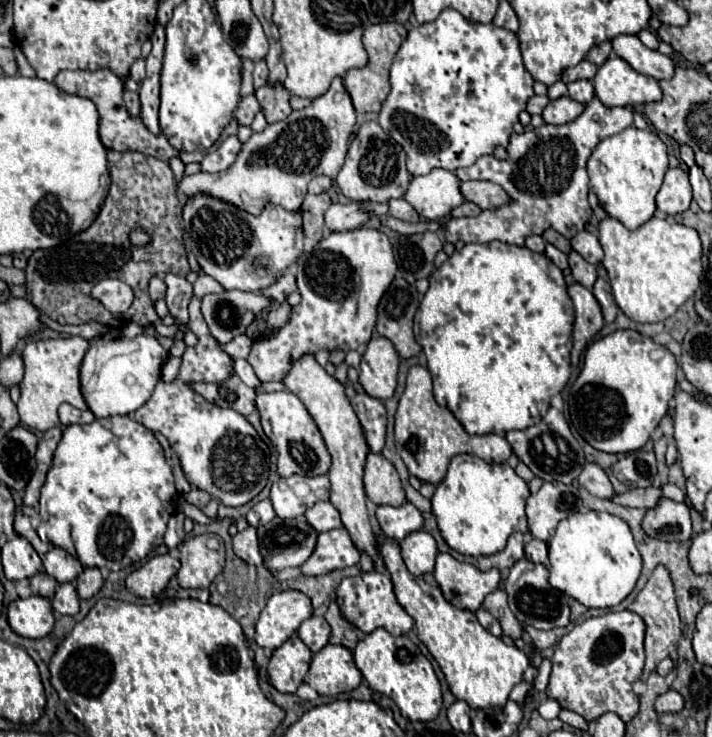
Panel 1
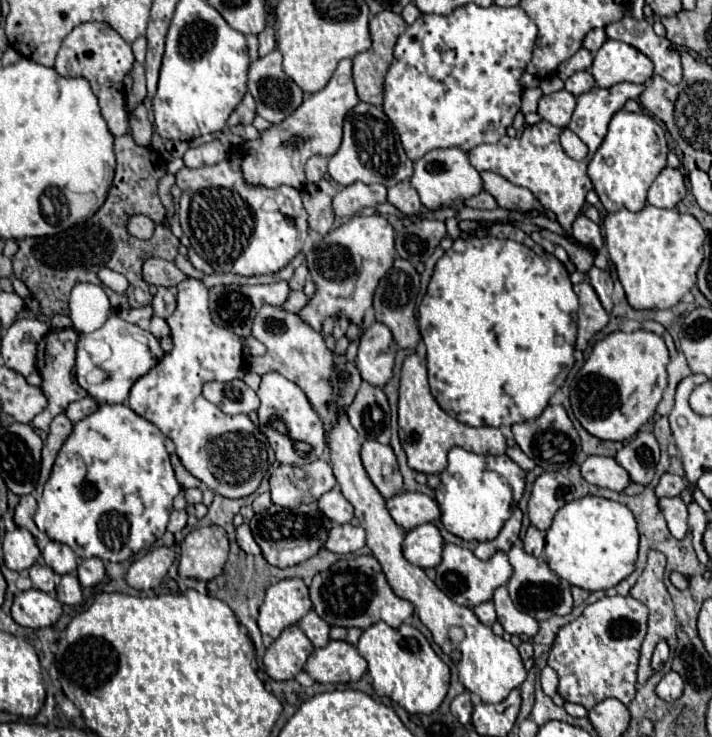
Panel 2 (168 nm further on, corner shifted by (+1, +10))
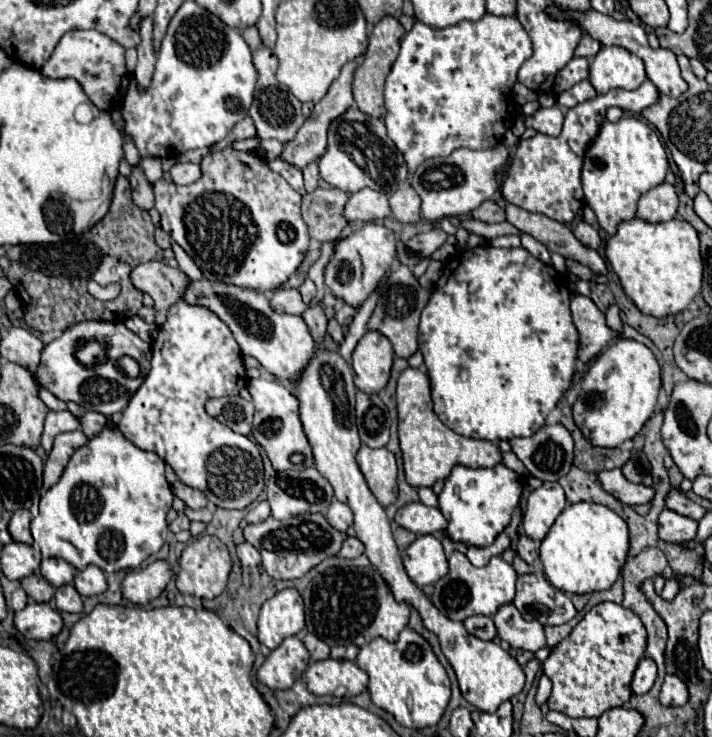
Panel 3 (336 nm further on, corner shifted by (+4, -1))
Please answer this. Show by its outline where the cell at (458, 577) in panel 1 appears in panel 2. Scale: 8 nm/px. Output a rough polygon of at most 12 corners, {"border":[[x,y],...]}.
{"border":[[444,545],[436,585],[470,609],[512,577],[504,551],[482,561]]}

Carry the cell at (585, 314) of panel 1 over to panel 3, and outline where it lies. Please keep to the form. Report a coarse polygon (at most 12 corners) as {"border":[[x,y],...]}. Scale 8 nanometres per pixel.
{"border":[[587,296],[571,300],[579,360],[595,358],[615,336],[643,342],[631,326],[611,332]]}

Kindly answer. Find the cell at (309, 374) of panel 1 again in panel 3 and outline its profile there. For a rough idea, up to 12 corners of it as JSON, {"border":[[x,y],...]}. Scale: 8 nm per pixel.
{"border":[[207,278],[183,296],[207,306],[241,352],[283,384],[315,342],[301,316],[277,314],[263,292]]}

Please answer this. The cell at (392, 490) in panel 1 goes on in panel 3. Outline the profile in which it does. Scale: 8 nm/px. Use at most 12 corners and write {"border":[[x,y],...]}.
{"border":[[361,446],[357,464],[381,506],[397,500],[397,464],[387,448]]}

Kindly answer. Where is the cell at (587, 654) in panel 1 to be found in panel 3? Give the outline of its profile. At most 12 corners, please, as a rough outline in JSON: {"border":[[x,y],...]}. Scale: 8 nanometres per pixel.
{"border":[[593,606],[543,662],[549,710],[625,706],[645,654],[635,612]]}

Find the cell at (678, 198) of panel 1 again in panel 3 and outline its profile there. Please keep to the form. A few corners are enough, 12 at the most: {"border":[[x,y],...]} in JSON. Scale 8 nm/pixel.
{"border":[[663,182],[641,196],[637,218],[667,222],[679,198]]}

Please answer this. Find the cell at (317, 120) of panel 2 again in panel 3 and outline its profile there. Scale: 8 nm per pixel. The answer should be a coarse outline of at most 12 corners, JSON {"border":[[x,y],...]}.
{"border":[[359,60],[343,66],[281,158],[303,170],[321,160],[329,124],[353,104]]}

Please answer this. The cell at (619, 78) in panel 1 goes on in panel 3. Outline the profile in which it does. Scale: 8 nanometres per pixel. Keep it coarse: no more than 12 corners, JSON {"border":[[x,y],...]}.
{"border":[[603,46],[591,62],[599,94],[637,90],[643,60],[621,46]]}

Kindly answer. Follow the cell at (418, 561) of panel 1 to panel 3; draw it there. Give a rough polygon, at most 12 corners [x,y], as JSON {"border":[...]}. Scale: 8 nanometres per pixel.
{"border":[[433,534],[409,544],[403,566],[419,588],[449,572]]}

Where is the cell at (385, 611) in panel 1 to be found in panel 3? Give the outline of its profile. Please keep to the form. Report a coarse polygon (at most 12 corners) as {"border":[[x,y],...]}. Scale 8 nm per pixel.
{"border":[[329,566],[303,592],[329,646],[395,642],[411,606],[375,568]]}

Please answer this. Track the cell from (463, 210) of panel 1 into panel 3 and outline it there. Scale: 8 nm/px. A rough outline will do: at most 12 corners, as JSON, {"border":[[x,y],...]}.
{"border":[[495,200],[483,202],[471,216],[495,224],[505,220],[505,212]]}

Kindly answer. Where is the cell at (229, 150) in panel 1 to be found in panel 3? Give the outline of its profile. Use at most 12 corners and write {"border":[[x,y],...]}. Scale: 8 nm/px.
{"border":[[175,164],[169,172],[175,184],[201,178],[199,164]]}

